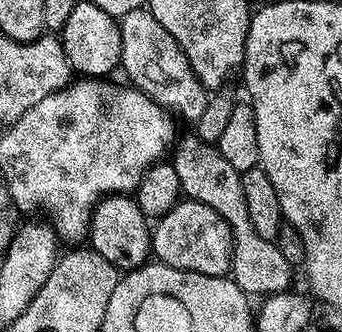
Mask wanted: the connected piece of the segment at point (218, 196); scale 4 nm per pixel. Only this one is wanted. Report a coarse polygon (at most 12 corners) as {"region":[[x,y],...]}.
{"region":[[195,133],[174,165],[182,194],[230,224],[230,278],[247,296],[290,288],[290,263],[256,235],[241,174]]}

